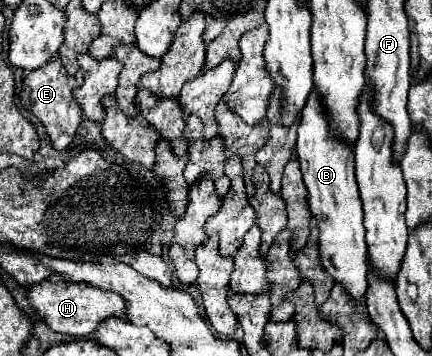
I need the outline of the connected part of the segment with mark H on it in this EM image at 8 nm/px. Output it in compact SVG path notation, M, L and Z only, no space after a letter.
M51 275L49 279L29 287L29 299L39 317L43 317L53 331L71 337L89 337L95 333L101 319L125 315L125 299L121 299L121 295L101 291L91 283L67 283L61 279L61 275Z

